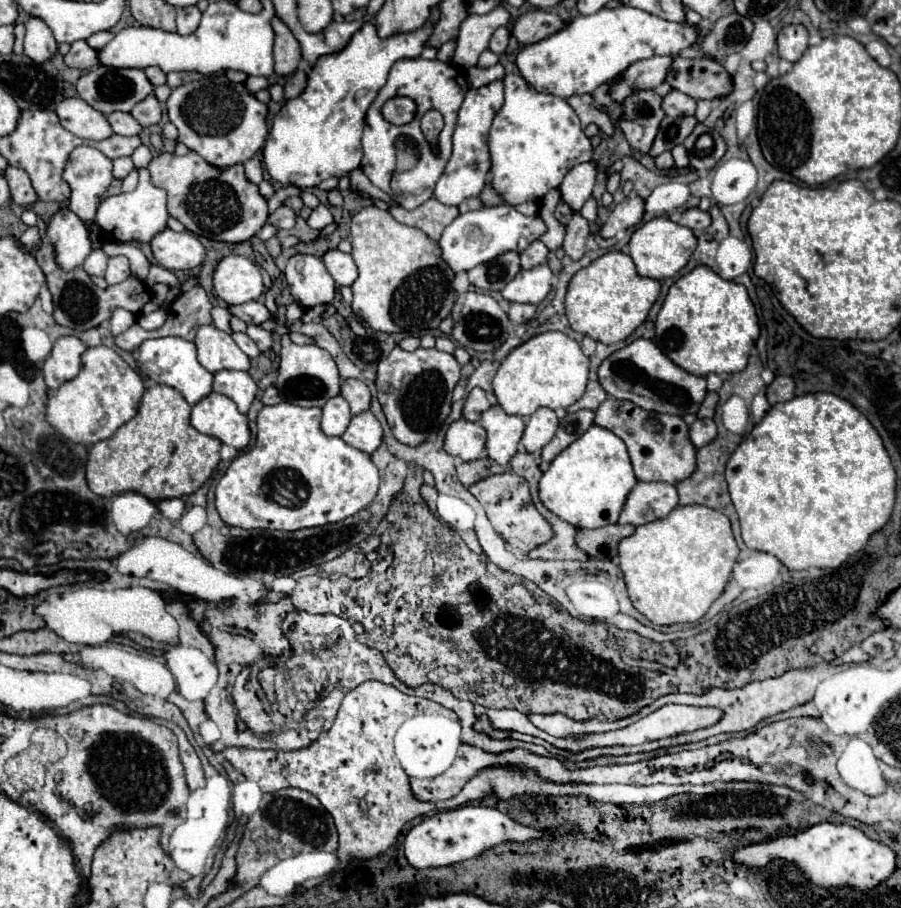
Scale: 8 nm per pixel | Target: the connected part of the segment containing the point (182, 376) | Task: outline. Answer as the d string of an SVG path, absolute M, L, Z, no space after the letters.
M174 336L154 338L154 340L146 340L146 342L134 352L134 356L136 356L138 368L140 368L148 378L152 378L152 380L158 382L158 384L166 384L166 386L176 388L178 392L184 394L186 402L192 404L192 406L194 406L196 402L204 400L204 398L212 392L214 376L198 362L194 342L188 342L188 340L182 340L182 338L174 338Z

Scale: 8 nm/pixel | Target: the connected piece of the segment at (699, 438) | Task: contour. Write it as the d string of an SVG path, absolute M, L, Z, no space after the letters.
M708 418L706 420L696 420L690 426L690 440L694 442L696 448L706 446L714 438L716 438L716 424L714 424L714 420L708 420Z

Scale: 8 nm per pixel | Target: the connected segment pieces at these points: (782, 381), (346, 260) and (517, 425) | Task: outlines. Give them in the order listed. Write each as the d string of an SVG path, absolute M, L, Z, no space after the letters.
M776 376L774 382L766 390L766 398L770 404L788 402L794 398L794 382L790 376Z
M330 250L322 256L322 260L338 286L352 286L354 280L358 278L358 268L350 254L344 254L340 250Z
M496 404L482 414L480 424L488 432L486 454L502 466L508 464L512 456L518 452L518 444L524 432L524 418L510 416Z

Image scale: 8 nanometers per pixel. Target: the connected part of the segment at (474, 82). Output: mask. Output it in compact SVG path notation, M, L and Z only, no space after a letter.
M496 64L492 68L470 68L466 72L468 76L468 84L472 88L480 88L480 86L486 86L488 82L496 82L496 80L502 80L504 78L504 68L502 64Z

